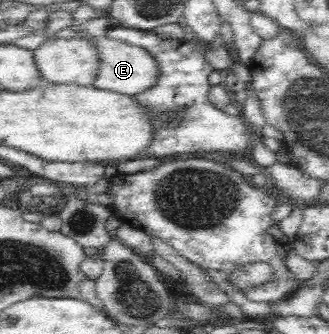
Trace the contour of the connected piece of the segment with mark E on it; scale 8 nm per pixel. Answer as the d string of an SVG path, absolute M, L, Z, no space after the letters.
M82 18L80 24L70 22L66 28L56 32L56 38L66 39L86 39L88 43L94 45L96 53L98 53L98 72L96 78L92 82L92 86L98 90L109 90L113 93L125 94L132 97L142 90L148 90L150 86L154 86L156 76L158 76L158 65L154 57L141 46L132 46L119 40L112 40L106 36L93 36L84 31L86 19Z

